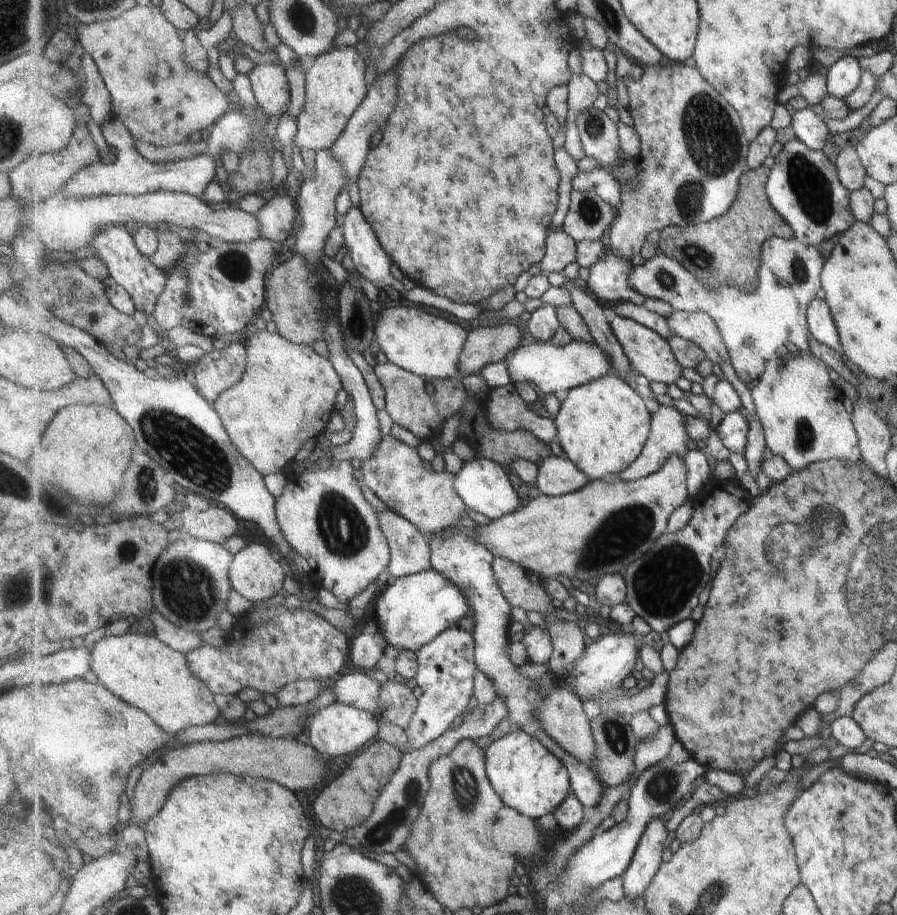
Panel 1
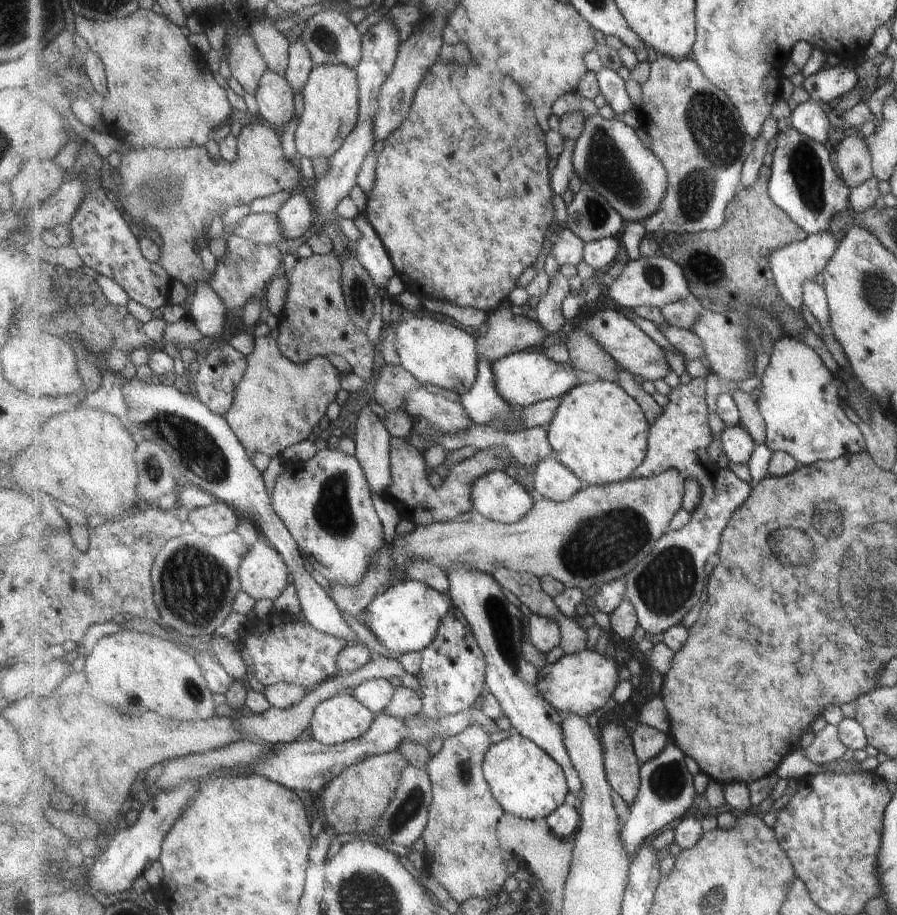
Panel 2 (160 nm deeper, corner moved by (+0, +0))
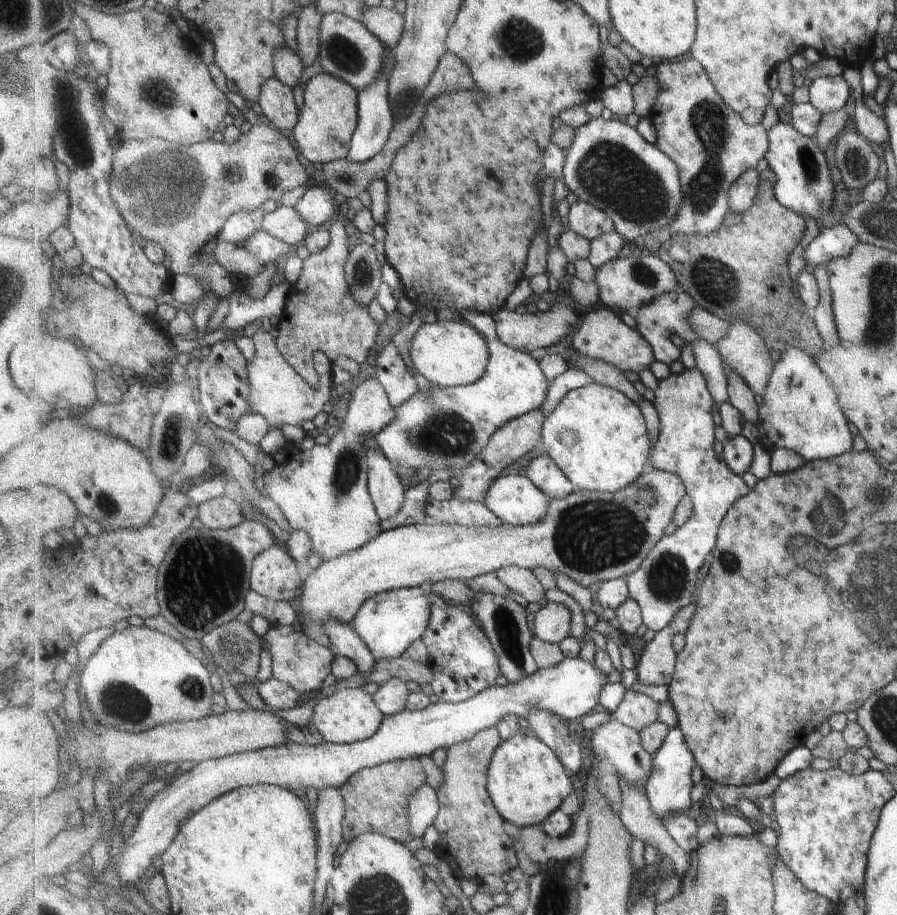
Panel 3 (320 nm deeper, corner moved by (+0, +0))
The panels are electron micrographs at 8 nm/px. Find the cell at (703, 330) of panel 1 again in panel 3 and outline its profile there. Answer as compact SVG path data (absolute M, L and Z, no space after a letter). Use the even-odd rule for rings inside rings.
M735 322L717 344L725 364L732 366L763 397L774 371L773 358L761 336L745 322Z

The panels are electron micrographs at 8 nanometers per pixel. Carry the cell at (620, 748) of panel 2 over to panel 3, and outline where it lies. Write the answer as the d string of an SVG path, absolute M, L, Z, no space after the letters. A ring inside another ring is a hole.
M622 777L619 778L622 788L622 809L619 813L624 825L635 838L645 844L653 844L669 856L673 871L682 879L690 867L690 853L669 834L663 821L654 813L650 798L636 787L629 786Z

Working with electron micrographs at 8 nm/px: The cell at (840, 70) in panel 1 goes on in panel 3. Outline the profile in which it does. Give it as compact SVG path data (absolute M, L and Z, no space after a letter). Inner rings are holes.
M841 75L821 77L808 87L809 102L814 104L821 114L831 113L843 108L849 98L849 88Z

